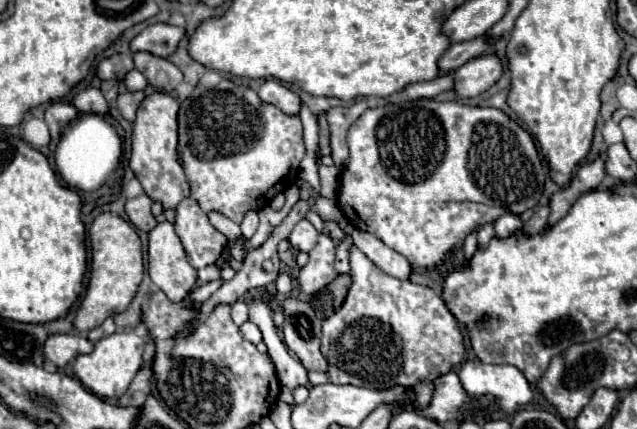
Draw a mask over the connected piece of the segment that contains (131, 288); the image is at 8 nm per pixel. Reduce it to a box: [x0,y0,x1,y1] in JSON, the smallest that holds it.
[74,213,144,333]

